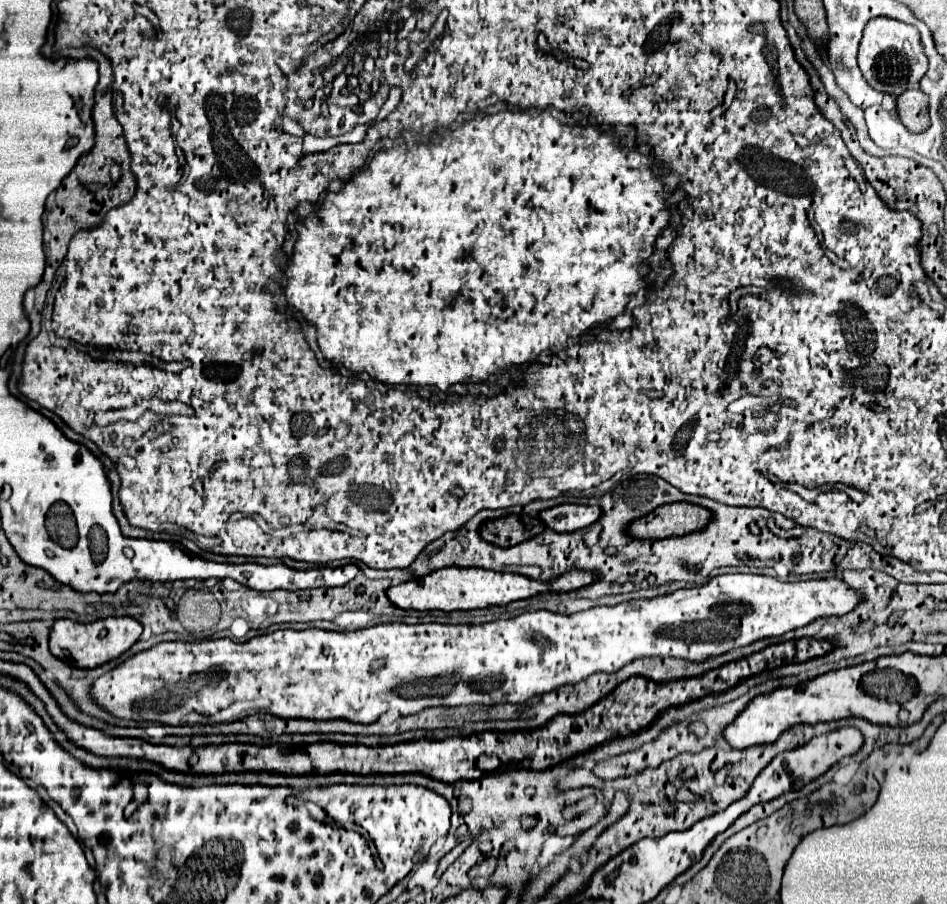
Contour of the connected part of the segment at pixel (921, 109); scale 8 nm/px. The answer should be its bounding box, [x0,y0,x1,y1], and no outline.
[896,90,928,132]

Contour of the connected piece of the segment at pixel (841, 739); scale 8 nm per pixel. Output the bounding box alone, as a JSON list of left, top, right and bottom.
[792,726,862,790]

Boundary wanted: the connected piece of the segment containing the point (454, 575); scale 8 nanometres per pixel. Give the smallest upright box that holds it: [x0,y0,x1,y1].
[386,566,594,610]

